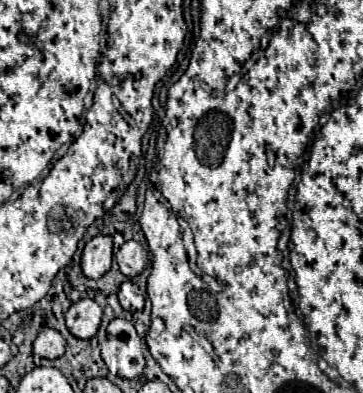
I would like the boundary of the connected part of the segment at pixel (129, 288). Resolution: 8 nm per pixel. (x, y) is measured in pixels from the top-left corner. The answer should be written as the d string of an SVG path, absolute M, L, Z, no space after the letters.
M125 280L121 286L119 286L119 302L123 306L123 310L127 312L137 312L143 308L145 304L145 298L139 290L137 284L133 284L131 280Z

